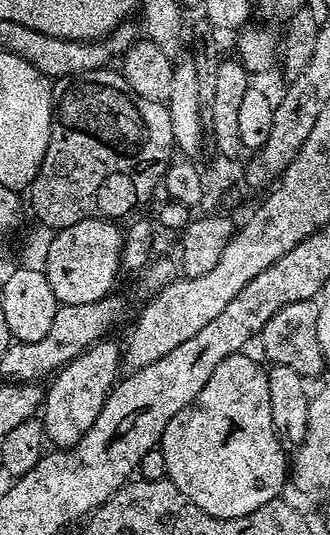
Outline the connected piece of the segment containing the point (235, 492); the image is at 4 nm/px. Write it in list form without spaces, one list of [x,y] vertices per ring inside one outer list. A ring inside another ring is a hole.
[[[244,351],[232,353],[226,359],[222,359],[222,363],[218,363],[218,367],[214,367],[214,375],[210,375],[210,379],[206,379],[206,387],[202,387],[202,391],[198,391],[196,398],[182,411],[178,411],[178,415],[174,415],[174,419],[170,419],[170,423],[166,423],[166,431],[158,446],[162,455],[166,455],[167,480],[172,481],[174,487],[178,487],[178,491],[182,491],[182,495],[186,495],[186,499],[190,499],[190,503],[194,503],[199,509],[215,517],[241,517],[247,513],[253,513],[258,507],[262,507],[262,503],[277,500],[281,496],[280,488],[284,485],[284,476],[287,478],[290,473],[290,465],[286,457],[284,461],[286,449],[276,437],[274,423],[271,419],[268,374],[265,366],[262,367],[258,362],[251,361],[246,354],[247,352]]]

